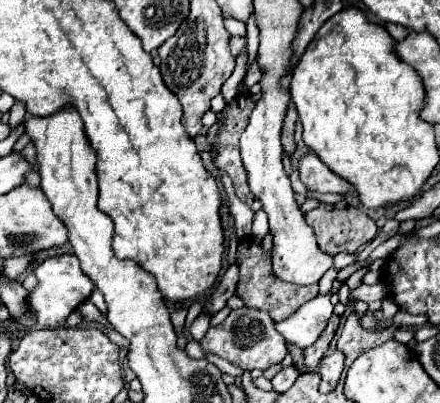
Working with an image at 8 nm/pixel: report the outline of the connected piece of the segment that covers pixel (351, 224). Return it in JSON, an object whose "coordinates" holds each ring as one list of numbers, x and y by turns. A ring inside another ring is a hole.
{"coordinates":[[341,201,337,205,325,205,321,203,317,209,309,211,305,215,305,221,307,225,313,229,315,237,317,237,317,243,323,251,327,251,329,255,337,255,341,251,345,253,357,253,361,249,361,245,369,243,375,235,377,235,377,225,371,217,367,217,361,209]]}

